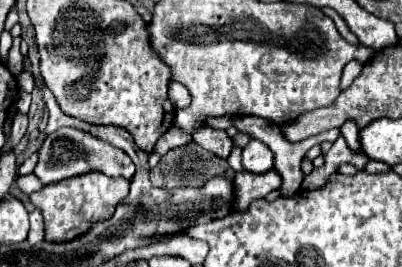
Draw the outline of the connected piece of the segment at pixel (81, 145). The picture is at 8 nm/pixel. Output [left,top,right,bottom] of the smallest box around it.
[34,128,136,184]

